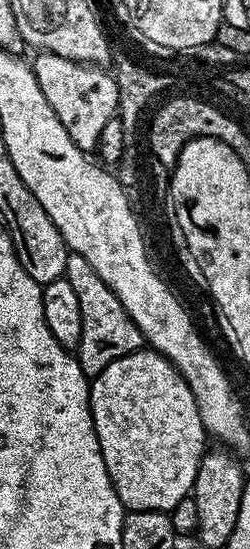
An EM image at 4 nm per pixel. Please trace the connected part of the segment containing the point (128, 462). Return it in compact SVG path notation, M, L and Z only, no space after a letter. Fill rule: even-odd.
M140 350L125 354L125 358L117 358L117 362L109 362L109 366L105 366L90 385L91 413L101 442L101 454L124 509L170 513L177 502L188 499L195 487L199 463L205 455L205 433L193 390L189 390L182 374L154 350Z

